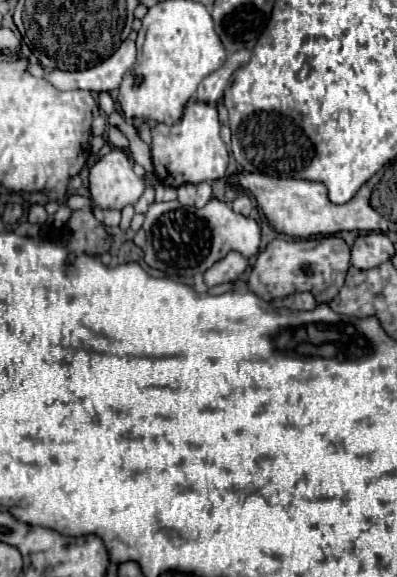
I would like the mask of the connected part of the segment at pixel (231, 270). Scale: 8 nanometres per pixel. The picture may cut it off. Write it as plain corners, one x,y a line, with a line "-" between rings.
230,252
226,258
218,260
210,270
204,272
204,282
208,288
224,282
232,282
246,270
246,266
248,266
248,260
242,254

